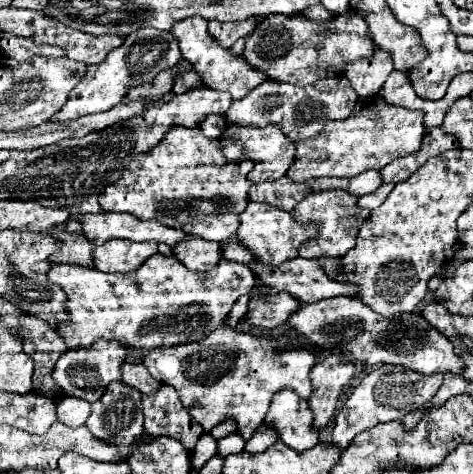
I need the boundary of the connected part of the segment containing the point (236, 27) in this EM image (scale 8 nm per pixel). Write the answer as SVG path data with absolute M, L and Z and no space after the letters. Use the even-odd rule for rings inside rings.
M244 19L244 21L234 21L234 23L220 23L220 21L210 21L210 35L222 43L222 47L232 47L240 37L246 37L254 27L256 19Z

